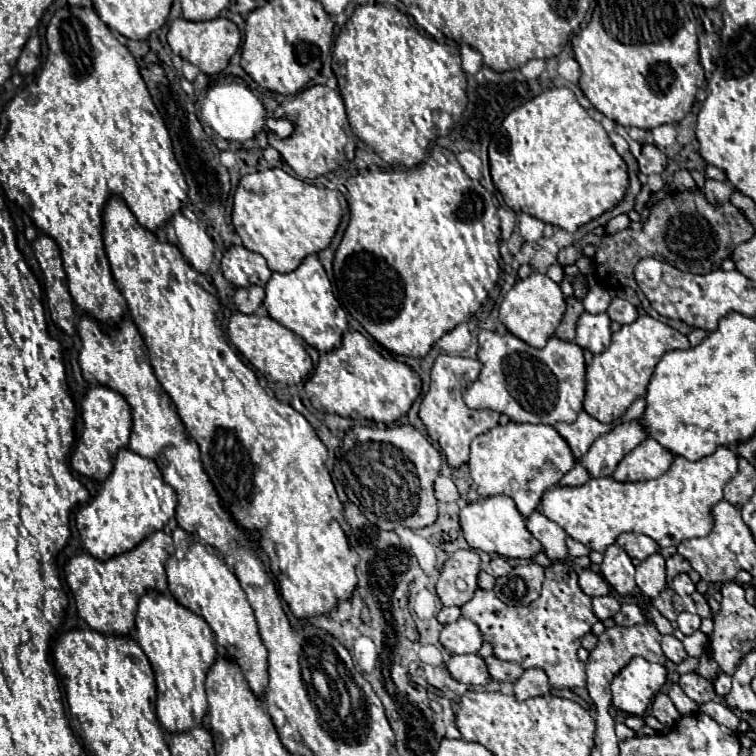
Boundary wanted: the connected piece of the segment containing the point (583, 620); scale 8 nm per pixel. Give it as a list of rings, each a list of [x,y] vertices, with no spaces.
[[[553,562],[547,566],[541,594],[527,606],[507,606],[493,590],[477,586],[473,598],[461,606],[461,616],[479,626],[483,640],[493,646],[493,654],[499,660],[515,662],[525,670],[545,670],[551,688],[573,690],[585,686],[585,664],[579,660],[577,650],[581,646],[581,638],[591,632],[597,618],[591,610],[591,598],[579,588],[575,566],[565,562]]]

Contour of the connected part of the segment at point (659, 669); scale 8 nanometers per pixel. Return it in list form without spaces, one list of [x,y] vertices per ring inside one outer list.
[[[635,656],[611,682],[613,706],[627,714],[643,716],[665,680],[667,668],[663,664]]]

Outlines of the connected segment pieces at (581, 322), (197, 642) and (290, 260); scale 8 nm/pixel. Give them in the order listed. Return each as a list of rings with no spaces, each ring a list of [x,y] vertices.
[[[583,312],[577,320],[577,336],[575,344],[581,348],[601,354],[611,344],[611,320],[607,314],[587,314]]]
[[[147,592],[139,600],[135,618],[135,640],[147,654],[157,682],[157,720],[169,734],[187,732],[189,728],[201,726],[207,714],[205,678],[217,658],[217,644],[209,624],[181,606],[169,594]]]
[[[269,168],[239,180],[231,222],[243,246],[261,254],[273,272],[283,274],[295,270],[305,256],[325,250],[337,232],[341,216],[343,212],[333,190],[307,184],[281,168]]]

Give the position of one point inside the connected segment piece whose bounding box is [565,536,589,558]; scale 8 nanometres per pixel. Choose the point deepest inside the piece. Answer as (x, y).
(575, 549)

